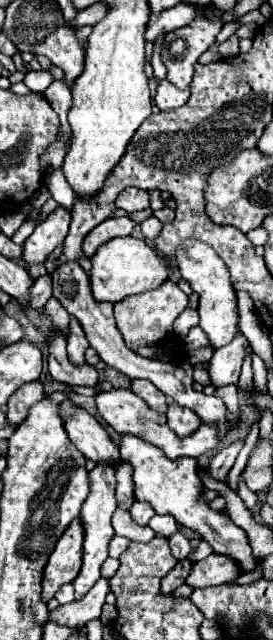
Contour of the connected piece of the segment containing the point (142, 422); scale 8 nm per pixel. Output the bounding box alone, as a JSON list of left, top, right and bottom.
[96,389,218,459]

